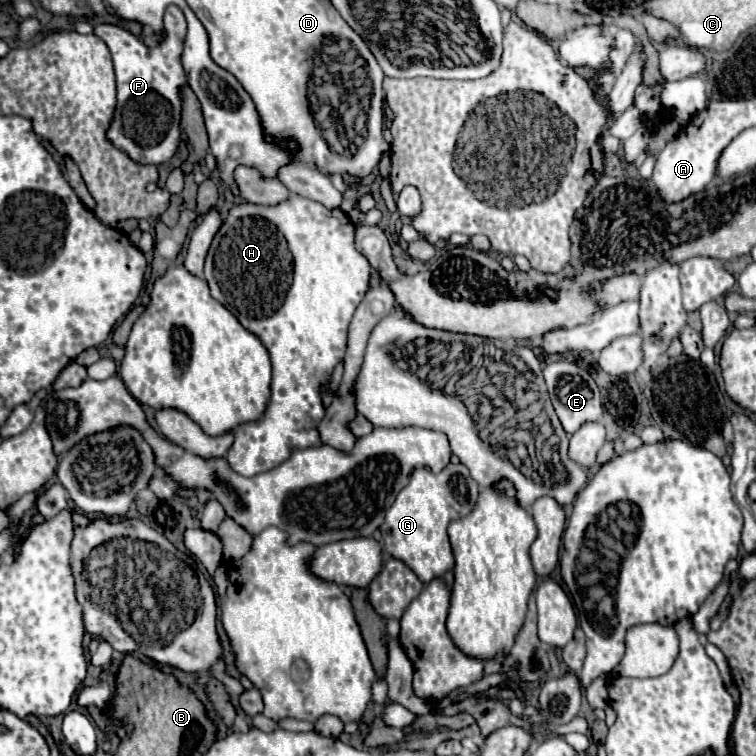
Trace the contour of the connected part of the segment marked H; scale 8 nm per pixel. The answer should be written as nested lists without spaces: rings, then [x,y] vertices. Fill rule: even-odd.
[[[290,195],[278,205],[238,203],[228,211],[214,235],[204,265],[210,295],[266,345],[272,363],[272,395],[262,419],[236,427],[234,443],[226,453],[232,469],[244,477],[274,469],[290,457],[290,449],[306,449],[320,443],[318,423],[326,415],[322,387],[344,357],[348,325],[372,273],[368,259],[354,245],[354,235],[356,227],[340,207],[328,209],[298,195]]]

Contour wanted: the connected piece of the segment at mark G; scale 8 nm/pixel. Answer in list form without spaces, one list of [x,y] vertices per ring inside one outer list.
[[[448,463],[438,475],[428,469],[416,469],[410,483],[398,493],[394,505],[386,511],[384,525],[380,527],[384,551],[394,559],[404,561],[422,583],[442,577],[454,569],[454,557],[446,527],[450,521],[466,517],[478,499],[480,485],[470,477],[466,465]]]

